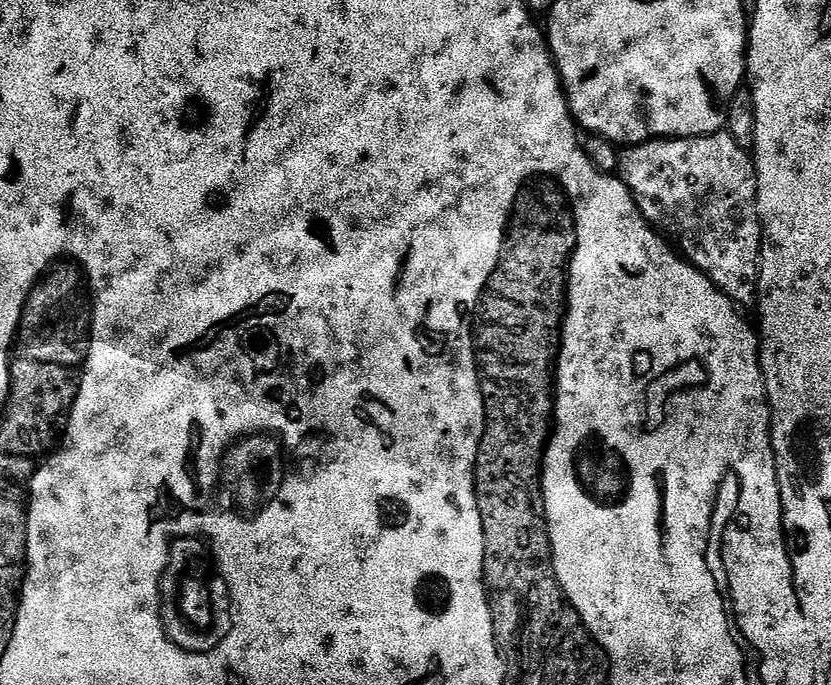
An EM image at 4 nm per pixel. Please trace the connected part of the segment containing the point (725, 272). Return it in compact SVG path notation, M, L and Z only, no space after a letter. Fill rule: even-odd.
M728 130L709 136L648 140L621 152L618 175L636 197L636 205L648 223L671 238L684 259L705 272L737 306L755 305L764 227L758 214L753 153L747 152Z

